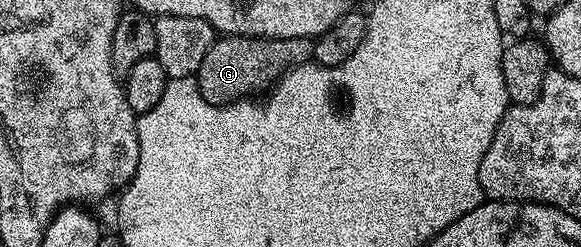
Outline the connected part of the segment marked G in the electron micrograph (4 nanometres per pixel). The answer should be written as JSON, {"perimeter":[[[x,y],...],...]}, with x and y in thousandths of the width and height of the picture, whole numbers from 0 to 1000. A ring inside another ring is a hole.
{"perimeter":[[[391,142],[370,154],[368,174],[351,215],[351,247],[344,247],[339,296],[341,368],[373,433],[387,433],[392,417],[406,417],[413,401],[427,401],[446,377],[463,372],[465,356],[485,316],[501,271],[515,271],[520,255],[535,251],[540,182],[530,158],[432,158],[429,142]]]}

